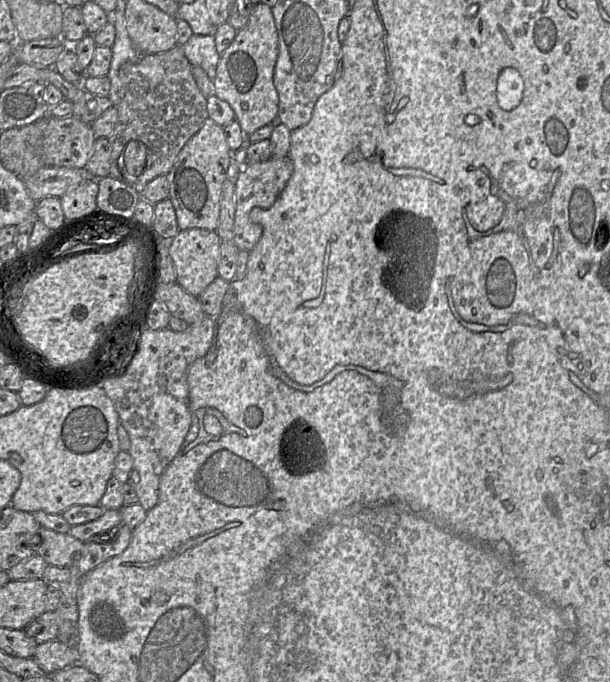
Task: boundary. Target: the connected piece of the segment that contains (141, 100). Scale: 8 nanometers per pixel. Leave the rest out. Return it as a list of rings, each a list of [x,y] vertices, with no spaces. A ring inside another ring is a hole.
[[[181,45],[157,54],[145,54],[136,62],[125,62],[118,70],[120,90],[117,96],[118,120],[113,132],[107,137],[111,145],[110,176],[142,193],[154,178],[167,175],[179,152],[186,142],[194,136],[208,118],[207,97],[198,88],[192,74],[192,65],[185,57]],[[131,140],[138,140],[147,146],[147,160],[143,173],[139,176],[129,174],[124,162],[124,150]]]

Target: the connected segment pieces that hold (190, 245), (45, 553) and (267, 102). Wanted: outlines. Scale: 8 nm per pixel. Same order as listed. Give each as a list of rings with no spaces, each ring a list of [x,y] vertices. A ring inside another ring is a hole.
[[[192,228],[180,230],[172,239],[170,256],[173,260],[176,283],[186,292],[198,297],[218,277],[221,239],[214,230]]]
[[[41,526],[38,534],[41,544],[36,555],[41,556],[48,565],[56,567],[69,567],[84,544],[69,533],[59,533]]]
[[[259,2],[253,7],[247,24],[237,31],[233,42],[221,54],[213,80],[213,93],[232,107],[235,120],[245,135],[278,122],[279,96],[273,82],[278,53],[279,40],[272,7]]]

